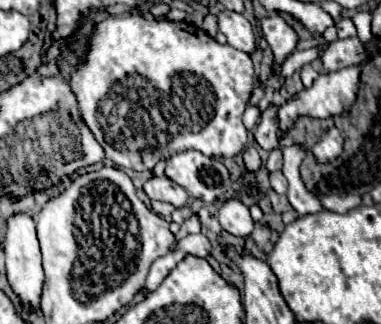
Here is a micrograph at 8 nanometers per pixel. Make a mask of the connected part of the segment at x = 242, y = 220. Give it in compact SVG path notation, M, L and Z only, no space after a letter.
M230 199L222 205L220 225L236 237L248 237L254 229L254 221L250 217L250 211L240 199Z

